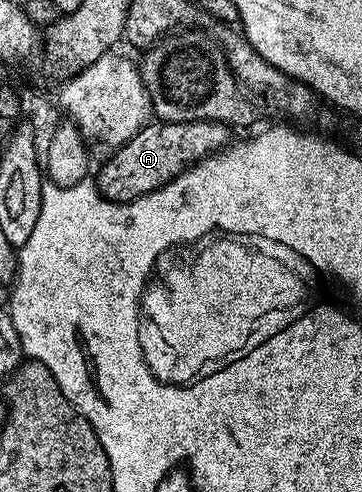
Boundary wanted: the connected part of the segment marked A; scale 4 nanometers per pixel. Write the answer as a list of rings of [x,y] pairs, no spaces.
[[[149,121],[124,146],[111,151],[96,178],[99,197],[110,202],[133,202],[165,186],[170,180],[197,166],[204,158],[217,154],[229,145],[229,127],[222,122]]]

